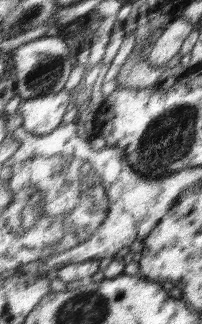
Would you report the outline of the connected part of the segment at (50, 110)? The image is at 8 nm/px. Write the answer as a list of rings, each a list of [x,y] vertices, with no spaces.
[[[62,88],[57,93],[52,92],[22,101],[16,110],[24,119],[22,127],[36,135],[46,135],[54,131],[62,124],[64,113],[74,102],[69,95],[70,92]]]

